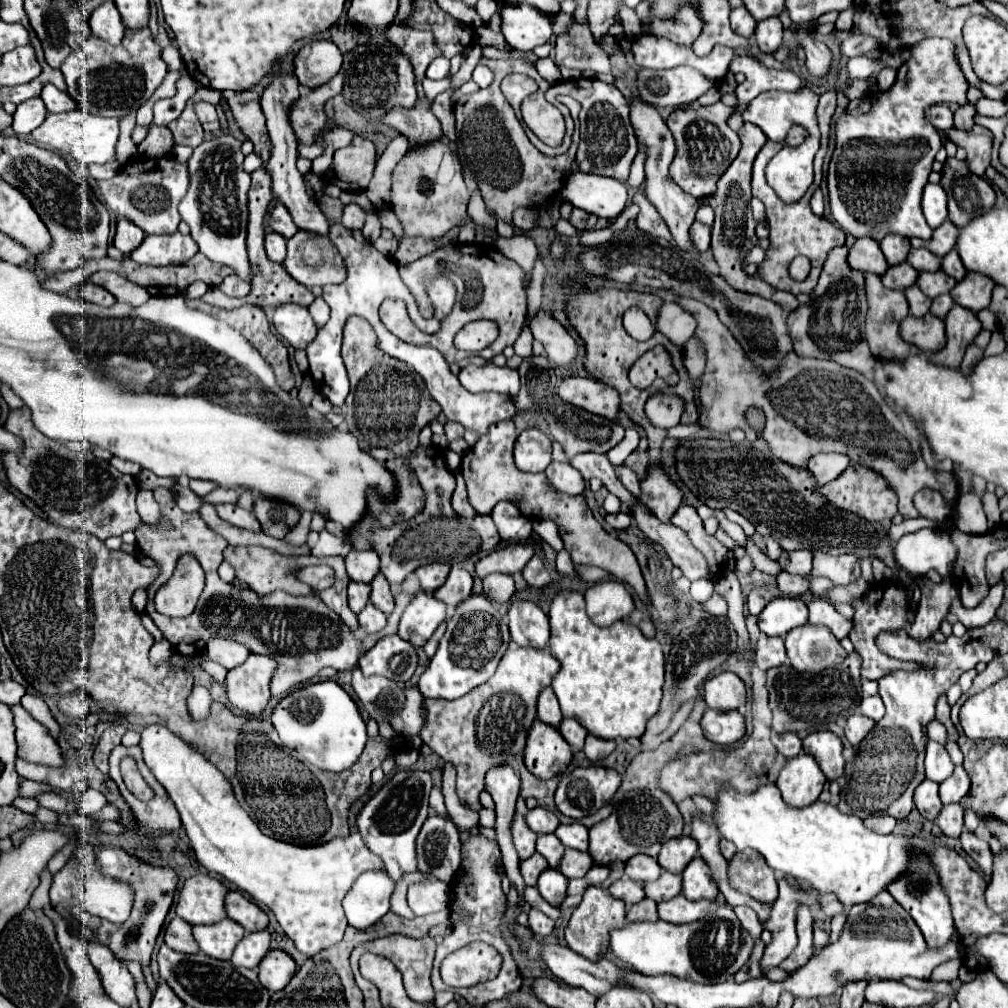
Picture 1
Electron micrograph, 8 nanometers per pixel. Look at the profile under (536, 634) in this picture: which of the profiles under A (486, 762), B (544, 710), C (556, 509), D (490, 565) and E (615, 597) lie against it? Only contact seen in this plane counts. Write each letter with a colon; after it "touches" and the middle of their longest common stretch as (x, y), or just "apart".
A: touches (533, 647)
B: apart
C: apart
D: apart
E: apart

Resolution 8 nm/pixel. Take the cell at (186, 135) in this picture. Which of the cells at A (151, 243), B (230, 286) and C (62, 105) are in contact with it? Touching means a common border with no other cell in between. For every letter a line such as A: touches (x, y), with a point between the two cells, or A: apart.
A: apart
B: apart
C: apart

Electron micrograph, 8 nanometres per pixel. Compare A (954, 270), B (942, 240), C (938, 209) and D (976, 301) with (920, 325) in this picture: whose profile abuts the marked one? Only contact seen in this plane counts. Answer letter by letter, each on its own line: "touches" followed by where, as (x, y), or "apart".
A: apart
B: apart
C: apart
D: apart

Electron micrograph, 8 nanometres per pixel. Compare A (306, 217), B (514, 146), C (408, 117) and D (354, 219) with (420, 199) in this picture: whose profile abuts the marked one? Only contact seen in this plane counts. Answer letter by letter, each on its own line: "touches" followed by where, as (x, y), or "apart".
A: apart
B: touches (460, 165)
C: touches (427, 142)
D: apart

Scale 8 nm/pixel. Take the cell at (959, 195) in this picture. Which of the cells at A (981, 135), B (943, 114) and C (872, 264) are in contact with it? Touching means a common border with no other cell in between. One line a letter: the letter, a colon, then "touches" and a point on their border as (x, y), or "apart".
A: touches (971, 170)
B: apart
C: apart

